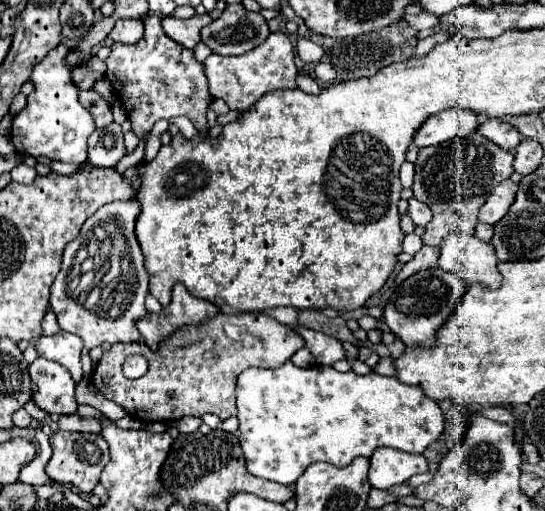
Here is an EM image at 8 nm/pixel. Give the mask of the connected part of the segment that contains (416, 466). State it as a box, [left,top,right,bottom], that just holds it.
[369,448,429,488]

